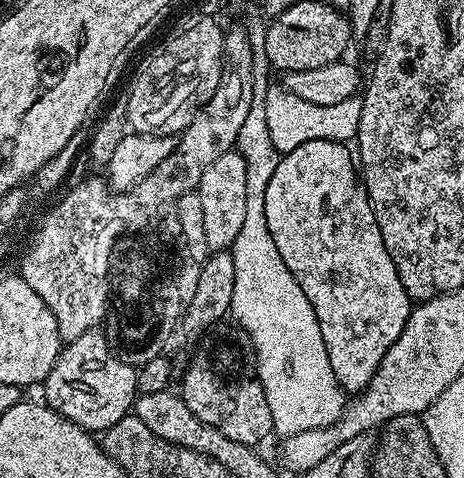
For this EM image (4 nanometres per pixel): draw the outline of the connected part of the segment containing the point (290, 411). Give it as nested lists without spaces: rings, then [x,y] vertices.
[[[256,99],[249,110],[249,119],[245,119],[239,132],[237,152],[245,159],[247,168],[247,186],[245,187],[247,202],[245,203],[245,223],[237,235],[235,244],[230,248],[233,264],[236,267],[230,316],[251,338],[253,356],[257,362],[257,376],[263,385],[265,399],[269,403],[269,415],[273,415],[274,432],[279,433],[280,438],[292,437],[301,431],[313,431],[337,421],[343,413],[345,394],[333,375],[333,367],[329,363],[329,351],[325,349],[325,339],[321,335],[317,315],[309,299],[305,299],[301,287],[285,267],[273,243],[273,235],[269,235],[269,227],[265,221],[265,189],[269,187],[269,181],[273,179],[273,171],[277,171],[281,154],[275,149],[269,135],[263,99]]]

